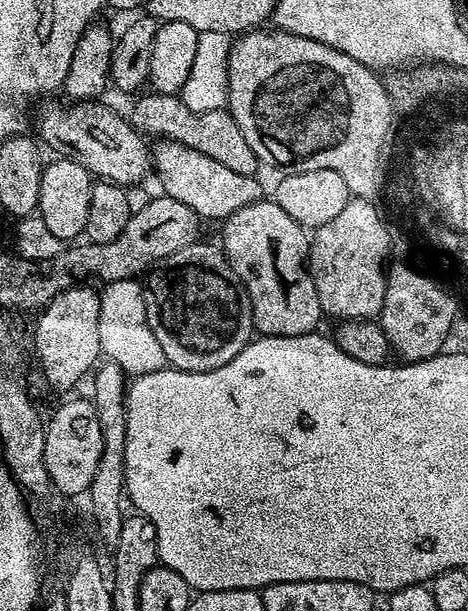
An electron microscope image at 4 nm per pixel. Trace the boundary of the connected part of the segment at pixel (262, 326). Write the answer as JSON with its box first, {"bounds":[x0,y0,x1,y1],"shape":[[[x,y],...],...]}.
{"bounds":[221,198,324,336],"shape":[[[271,198],[237,210],[222,221],[221,228],[221,247],[247,291],[255,332],[265,336],[296,336],[316,331],[324,311],[306,265],[309,236],[305,229]]]}

